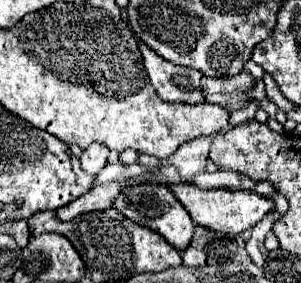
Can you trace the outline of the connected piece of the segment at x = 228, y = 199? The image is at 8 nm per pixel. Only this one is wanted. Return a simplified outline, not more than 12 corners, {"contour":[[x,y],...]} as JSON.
{"contour":[[171,185],[193,223],[229,237],[275,207],[255,191]]}

